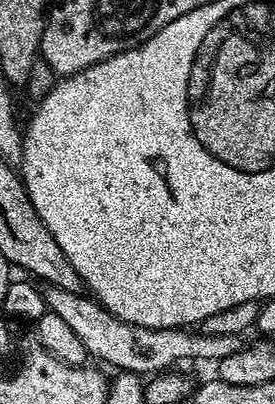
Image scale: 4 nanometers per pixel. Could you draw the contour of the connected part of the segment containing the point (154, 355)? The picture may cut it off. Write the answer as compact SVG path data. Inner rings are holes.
M47 286L44 291L46 306L49 311L59 316L80 339L87 356L91 360L99 359L102 363L111 363L118 371L131 371L141 376L161 374L180 361L192 359L211 359L217 361L232 357L244 346L241 335L232 337L212 337L201 331L187 328L147 329L120 321L97 299L85 294L73 295L58 287Z

